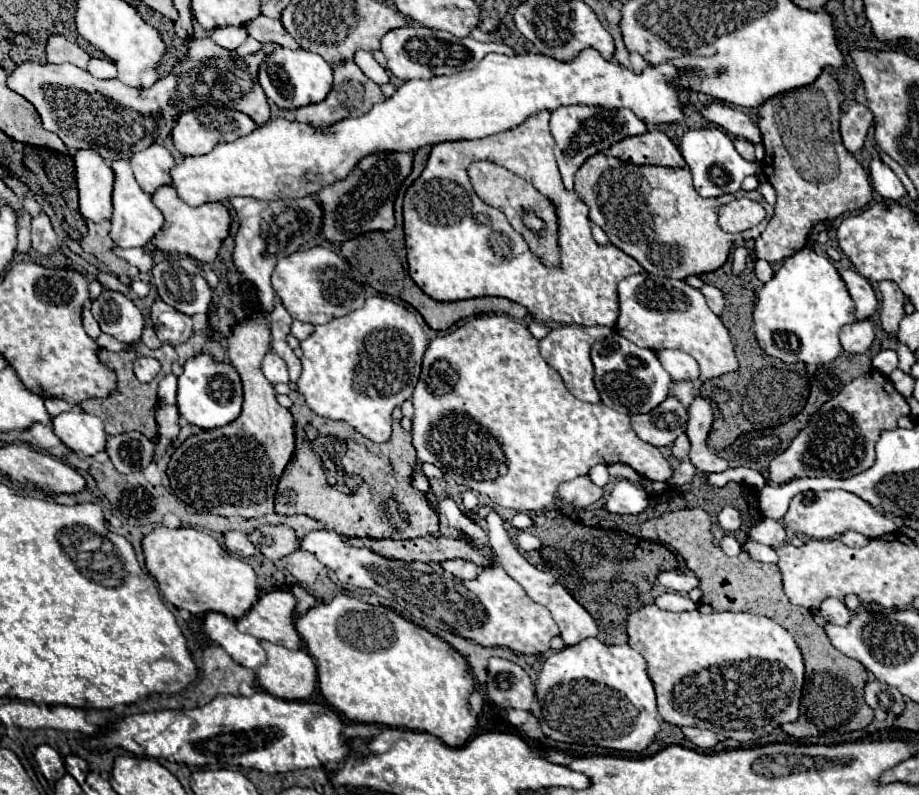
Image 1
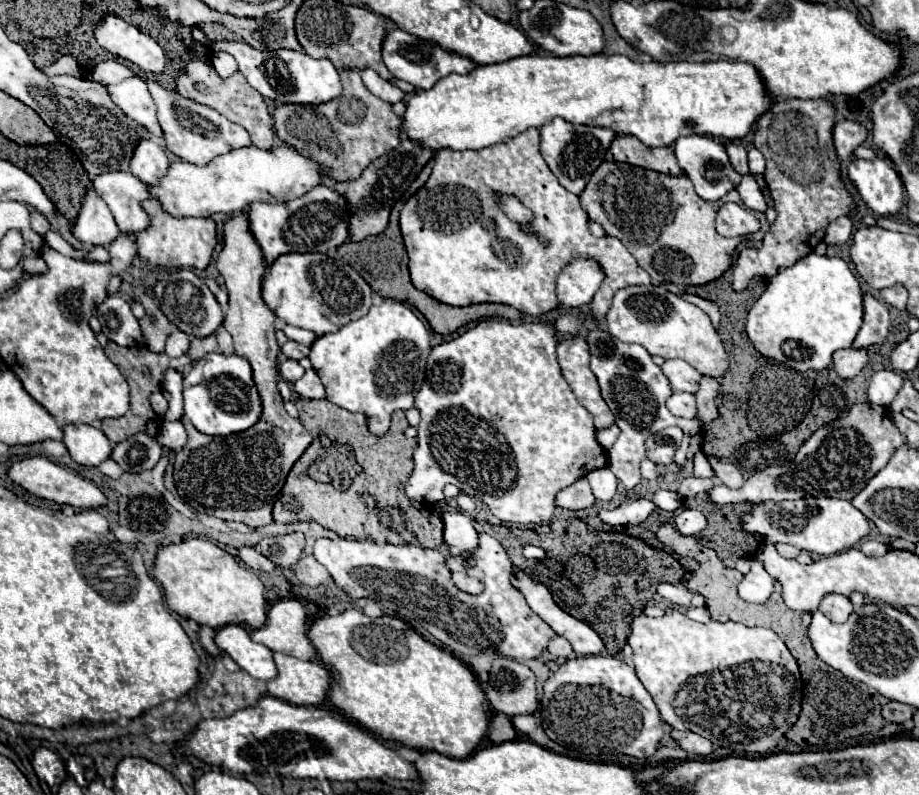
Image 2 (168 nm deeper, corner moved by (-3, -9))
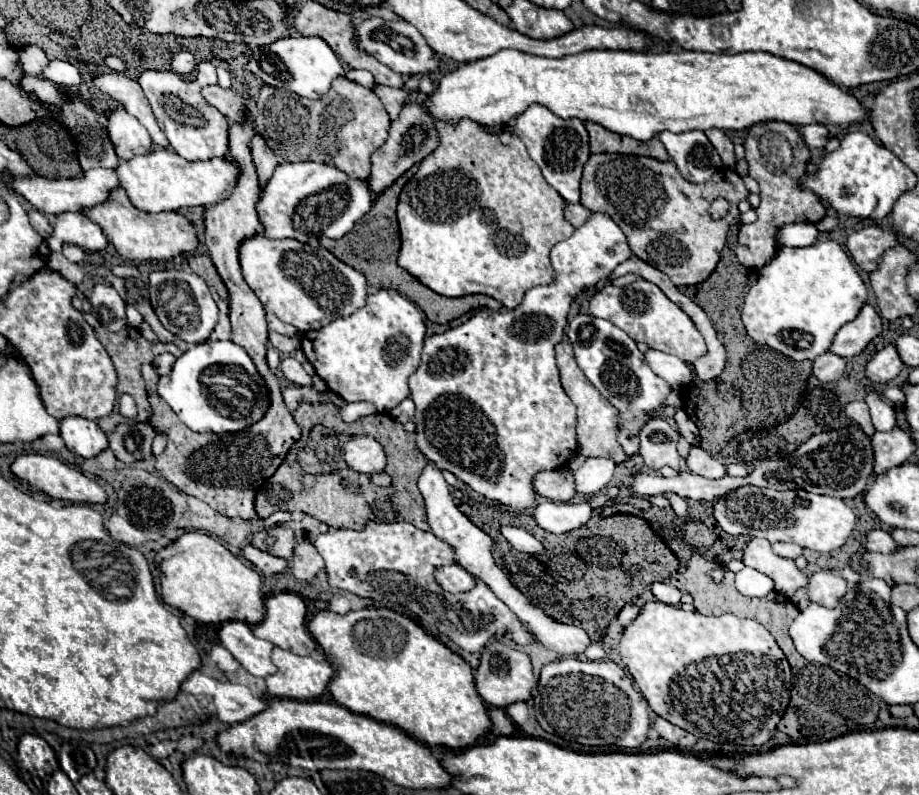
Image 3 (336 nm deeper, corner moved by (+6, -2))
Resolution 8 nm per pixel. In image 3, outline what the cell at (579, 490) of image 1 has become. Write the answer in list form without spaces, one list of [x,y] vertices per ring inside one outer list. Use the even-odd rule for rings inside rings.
[[[569,468],[541,472],[533,478],[533,486],[539,496],[545,496],[553,502],[569,502],[575,496],[575,478]]]

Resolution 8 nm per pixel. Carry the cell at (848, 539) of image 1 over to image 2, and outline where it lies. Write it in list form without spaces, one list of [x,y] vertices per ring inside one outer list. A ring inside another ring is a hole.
[[[866,541],[862,545],[862,553],[864,555],[886,555],[890,551],[890,545],[888,543],[880,543],[880,541]]]

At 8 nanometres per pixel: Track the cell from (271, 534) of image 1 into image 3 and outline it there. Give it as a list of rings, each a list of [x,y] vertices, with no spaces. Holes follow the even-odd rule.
[[[287,526],[265,528],[253,536],[251,544],[271,556],[289,560],[293,556],[293,548],[295,548],[295,532]]]

